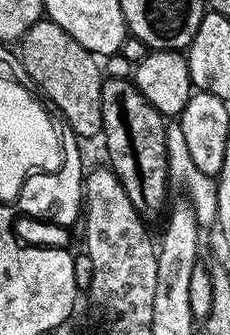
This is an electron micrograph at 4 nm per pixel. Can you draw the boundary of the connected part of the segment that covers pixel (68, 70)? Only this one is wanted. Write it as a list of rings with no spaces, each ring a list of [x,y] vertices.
[[[49,20],[32,24],[32,28],[28,28],[28,32],[20,40],[21,46],[20,62],[22,58],[27,76],[42,89],[41,97],[66,117],[66,126],[79,139],[97,139],[102,133],[100,88],[104,77],[104,71],[98,67],[99,59],[82,47],[75,38],[68,36],[68,32],[60,28],[60,24]]]

